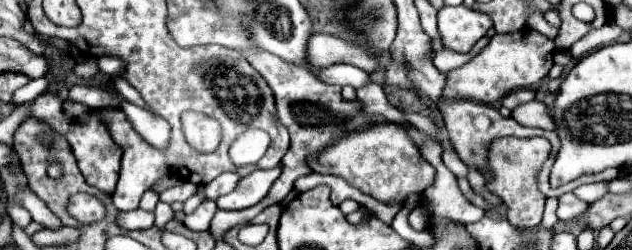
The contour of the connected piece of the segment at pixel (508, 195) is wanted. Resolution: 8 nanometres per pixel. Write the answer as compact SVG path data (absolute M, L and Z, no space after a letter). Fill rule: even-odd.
M499 137L493 139L487 149L487 169L493 179L487 179L485 187L489 193L499 197L507 205L509 223L517 227L535 227L541 223L545 197L537 191L537 167L549 157L551 145L547 139L533 137L533 139L517 139L517 137Z

